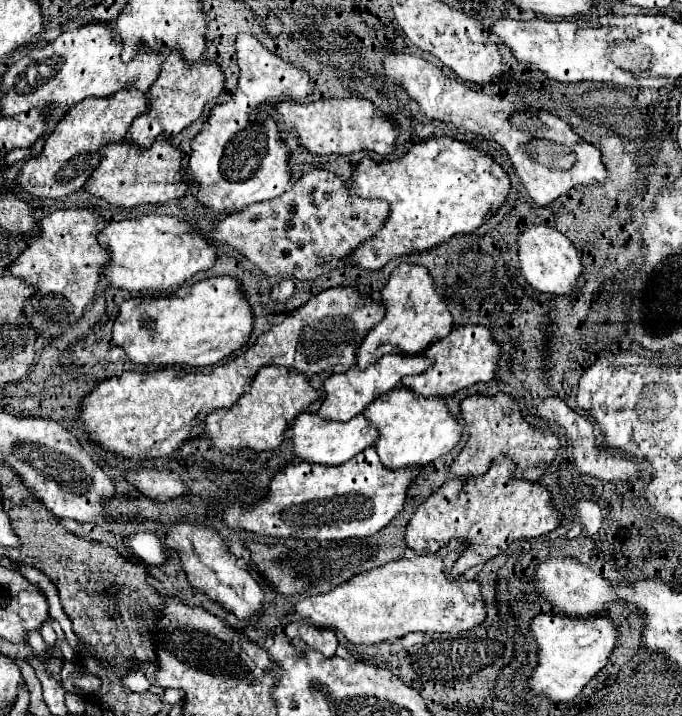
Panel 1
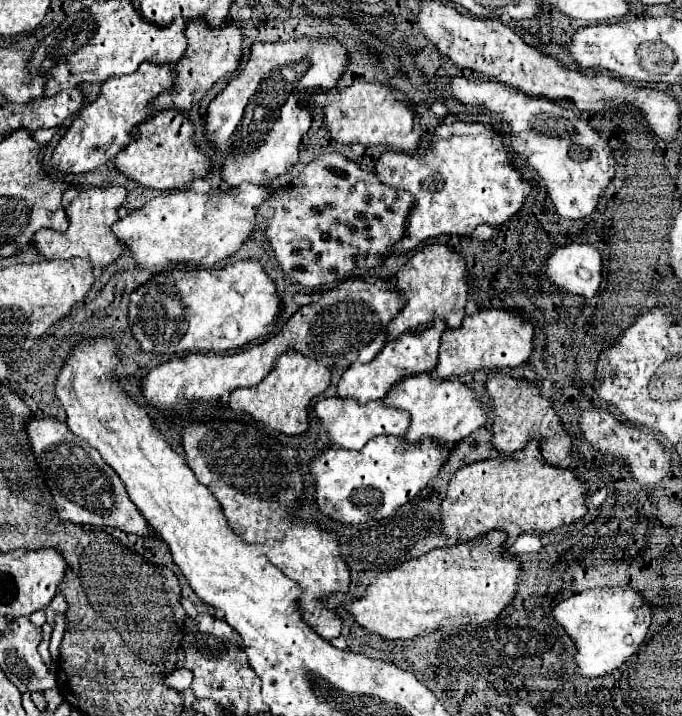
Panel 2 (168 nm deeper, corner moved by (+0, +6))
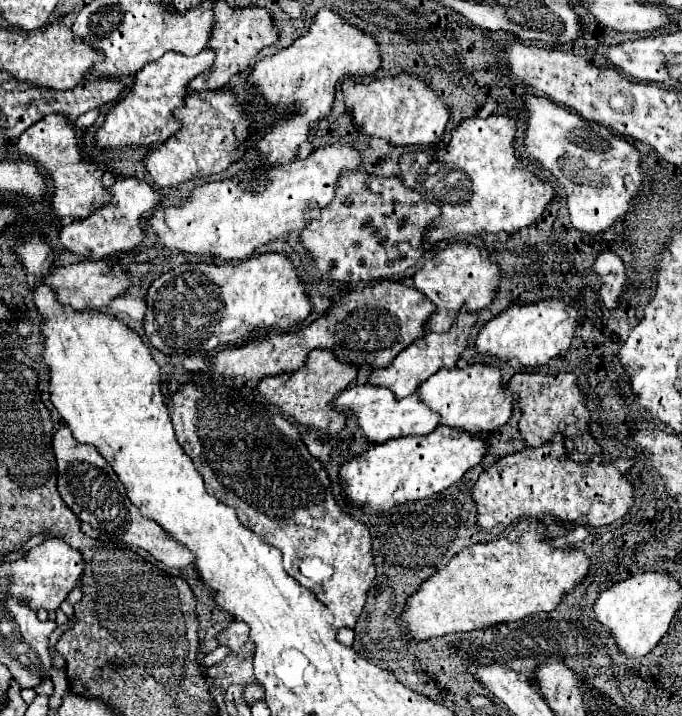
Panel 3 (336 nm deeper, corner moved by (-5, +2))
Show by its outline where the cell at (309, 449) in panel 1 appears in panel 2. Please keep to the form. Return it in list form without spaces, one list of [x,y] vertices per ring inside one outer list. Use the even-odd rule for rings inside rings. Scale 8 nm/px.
[[[339,397],[321,399],[313,405],[313,415],[317,417],[321,429],[329,435],[331,447],[335,449],[361,449],[369,439],[379,435],[399,437],[407,431],[407,413],[399,409],[387,409],[379,401],[369,401],[367,405],[355,405],[355,401],[339,401]]]

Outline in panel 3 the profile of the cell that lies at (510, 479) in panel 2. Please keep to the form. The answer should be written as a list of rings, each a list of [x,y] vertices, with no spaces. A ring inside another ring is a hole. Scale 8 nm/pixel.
[[[558,433],[552,441],[540,447],[526,447],[500,459],[480,475],[474,485],[478,525],[492,535],[500,535],[524,515],[526,519],[542,519],[550,515],[568,529],[588,525],[586,519],[590,519],[592,527],[610,525],[622,519],[634,505],[634,487],[628,473],[628,459],[608,463],[572,461],[564,447],[564,437]]]

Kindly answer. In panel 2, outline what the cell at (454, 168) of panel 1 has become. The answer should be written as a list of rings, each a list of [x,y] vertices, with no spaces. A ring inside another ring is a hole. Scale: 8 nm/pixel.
[[[463,121],[441,123],[431,137],[431,145],[423,151],[383,153],[375,163],[375,175],[383,185],[409,191],[415,197],[415,203],[407,217],[407,235],[415,243],[423,243],[439,235],[471,235],[481,223],[497,227],[513,217],[521,209],[525,197],[531,193],[531,185],[523,181],[519,173],[509,165],[501,135],[497,135],[491,127]]]

